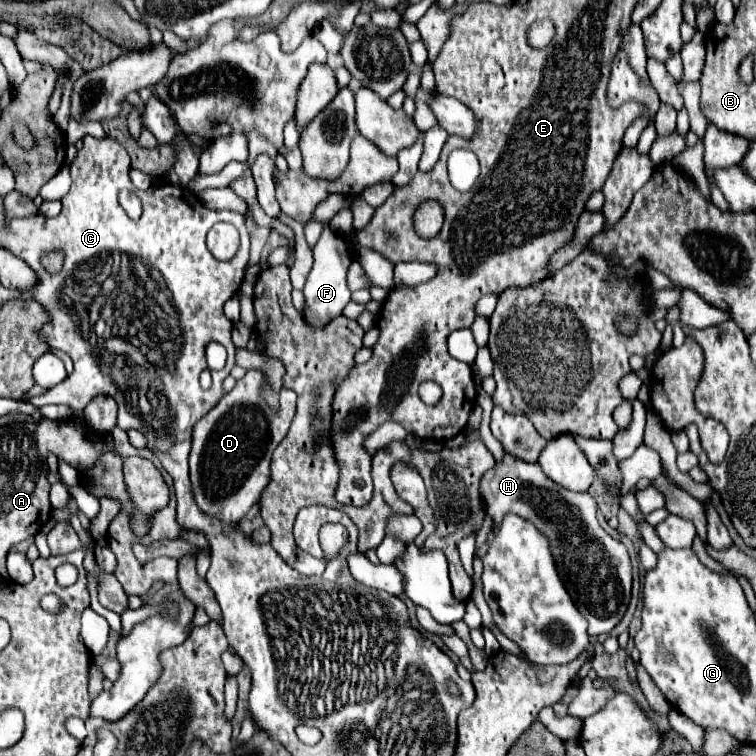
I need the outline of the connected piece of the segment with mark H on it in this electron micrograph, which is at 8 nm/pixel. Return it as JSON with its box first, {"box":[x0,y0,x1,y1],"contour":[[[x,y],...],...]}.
{"box":[481,453,631,637],"contour":[[[503,453],[501,461],[497,461],[495,467],[489,469],[481,477],[481,497],[483,497],[485,511],[495,519],[493,531],[501,525],[503,515],[511,511],[511,513],[517,513],[523,519],[531,521],[545,537],[551,539],[551,551],[553,551],[555,561],[557,561],[557,571],[563,579],[569,595],[573,597],[577,609],[589,621],[587,633],[591,637],[599,637],[603,633],[609,633],[623,619],[627,605],[629,605],[629,599],[631,599],[629,553],[619,541],[615,541],[613,537],[609,537],[601,529],[601,525],[597,523],[597,503],[589,493],[573,493],[569,489],[563,489],[561,485],[557,485],[549,477],[545,477],[539,463],[525,463],[525,461],[521,461],[509,453]]]}

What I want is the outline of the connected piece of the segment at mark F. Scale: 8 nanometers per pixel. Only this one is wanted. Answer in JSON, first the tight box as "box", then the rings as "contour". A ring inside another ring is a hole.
{"box":[303,225,355,329],"contour":[[[323,225],[323,233],[313,247],[313,257],[315,257],[315,263],[303,289],[303,295],[305,295],[303,321],[309,327],[319,329],[319,327],[325,327],[333,317],[339,317],[345,305],[351,301],[351,291],[347,287],[347,271],[349,271],[349,265],[355,261],[355,253],[351,243],[347,243],[343,237],[331,231],[329,225]]]}

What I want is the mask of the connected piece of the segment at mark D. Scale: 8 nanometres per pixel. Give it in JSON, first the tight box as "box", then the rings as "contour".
{"box":[189,371,295,523],"contour":[[[247,371],[217,407],[213,407],[193,427],[193,449],[189,455],[191,481],[197,505],[223,521],[237,523],[255,503],[259,503],[265,485],[269,485],[271,453],[281,443],[295,415],[295,393],[281,389],[279,409],[271,409],[259,395],[263,373]]]}

